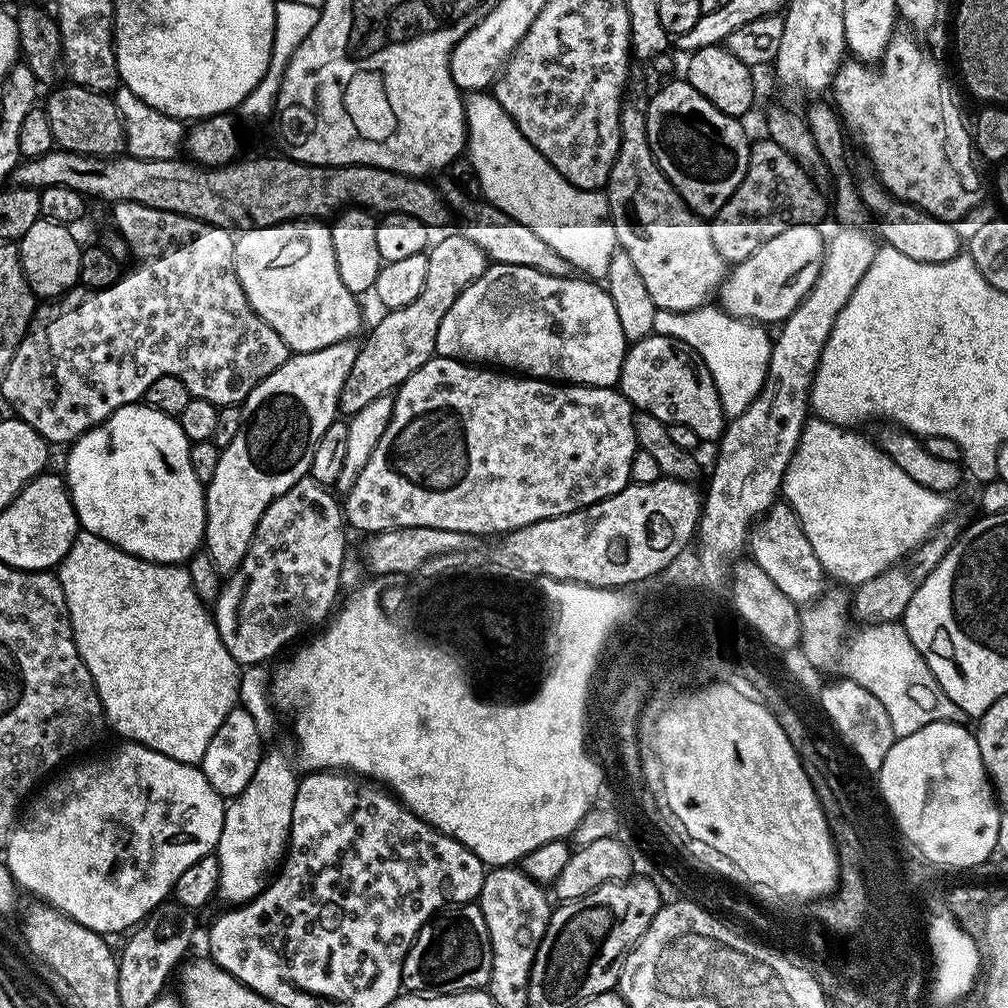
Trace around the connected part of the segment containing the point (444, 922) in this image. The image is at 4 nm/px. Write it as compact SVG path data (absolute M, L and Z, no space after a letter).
M479 903L453 904L436 913L414 938L402 966L403 987L417 994L439 990L444 994L484 990L492 969L490 934Z

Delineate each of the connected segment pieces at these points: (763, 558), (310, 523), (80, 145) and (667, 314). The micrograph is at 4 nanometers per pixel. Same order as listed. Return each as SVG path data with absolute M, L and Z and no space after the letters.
M777 502L767 512L770 518L766 518L762 526L754 526L751 529L751 559L755 560L758 566L762 566L766 574L770 574L774 586L782 590L785 598L800 606L807 605L821 595L820 587L823 586L824 580L826 581L825 569L822 564L820 568L820 560L816 557L817 549L801 528L796 512L793 508L789 508L787 503Z
M308 482L286 492L286 498L278 497L262 514L262 526L252 536L254 546L248 546L250 586L234 604L214 598L216 629L237 664L261 665L291 636L329 619L340 588L346 521L338 500L328 492L327 487Z
M68 82L58 86L58 102L62 112L46 114L46 118L50 118L50 131L56 139L57 149L101 158L116 158L125 151L124 120L111 95Z
M705 306L695 312L671 312L665 308L654 314L654 329L661 336L672 336L690 346L708 367L720 391L720 401L727 417L741 416L764 389L768 363L772 357L773 337L767 327L729 316L719 307Z

